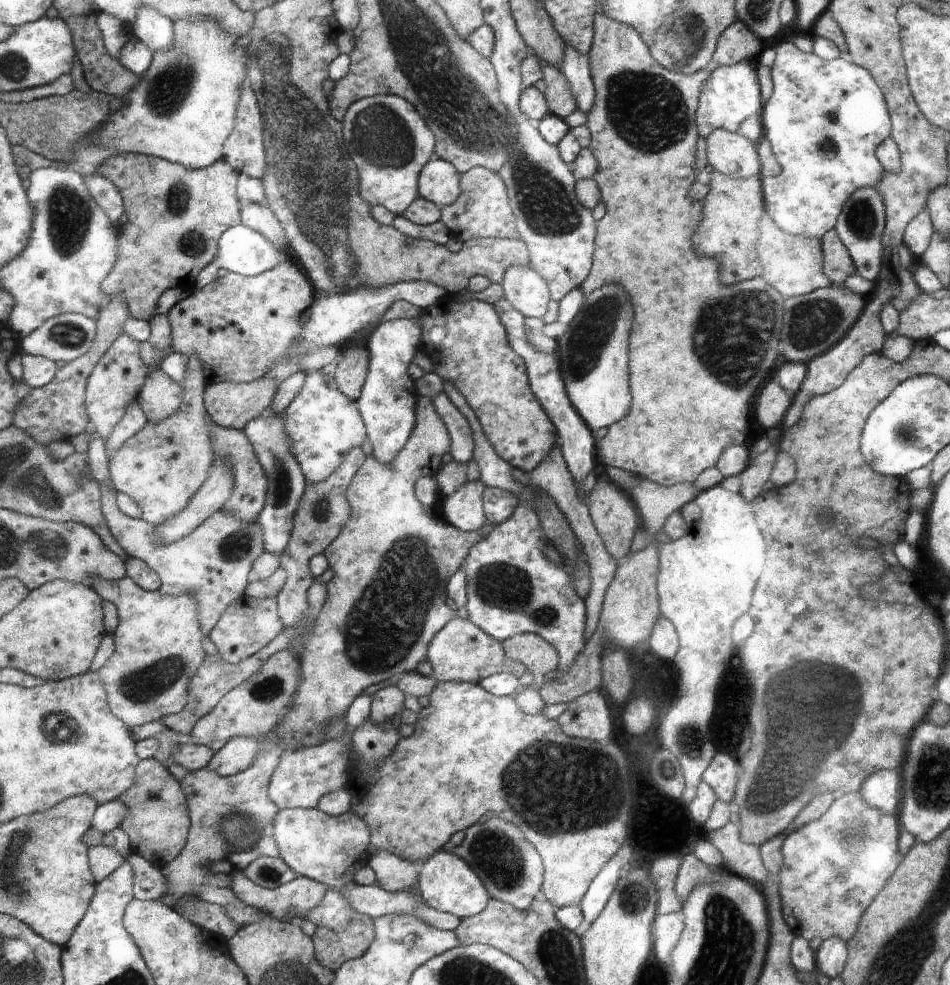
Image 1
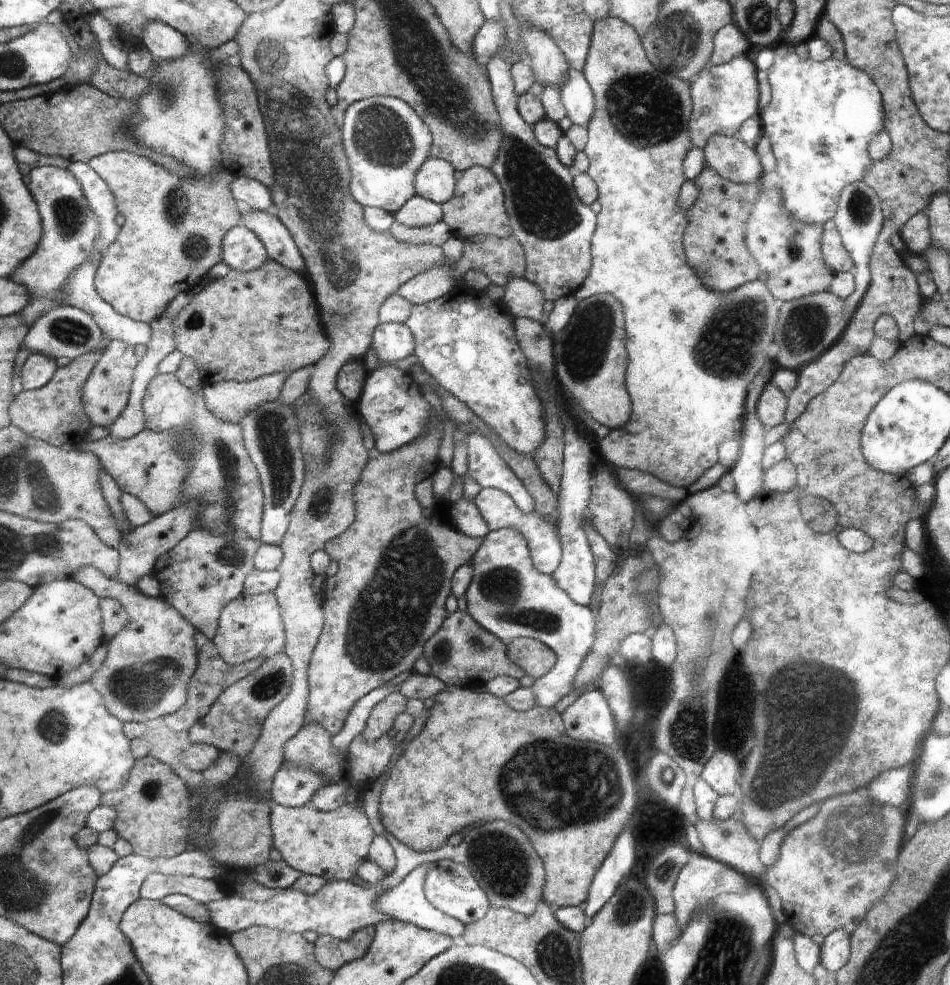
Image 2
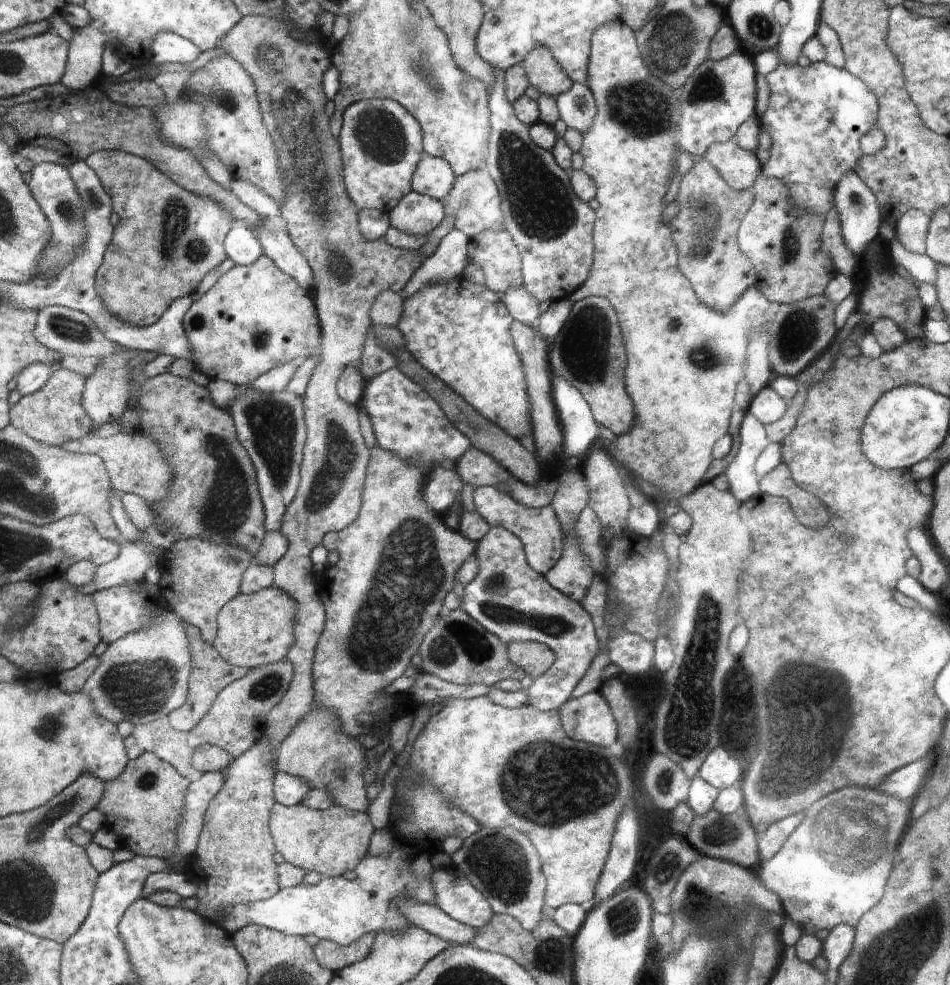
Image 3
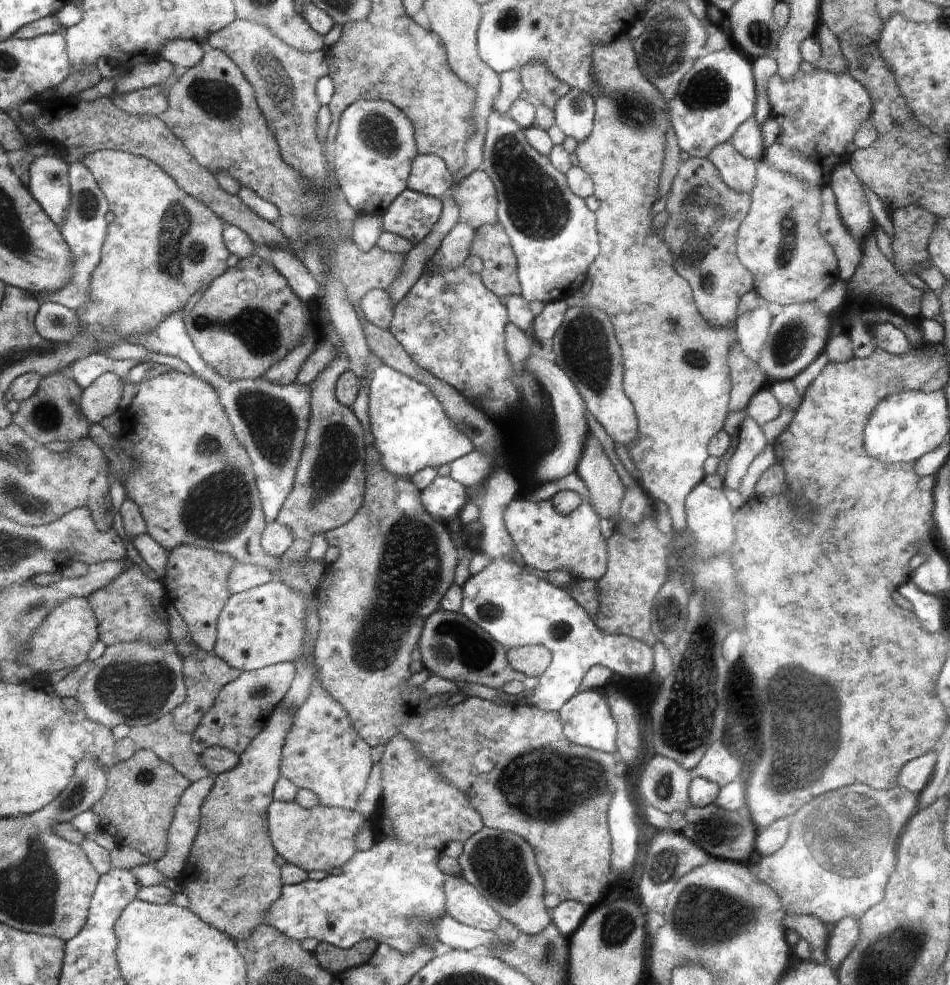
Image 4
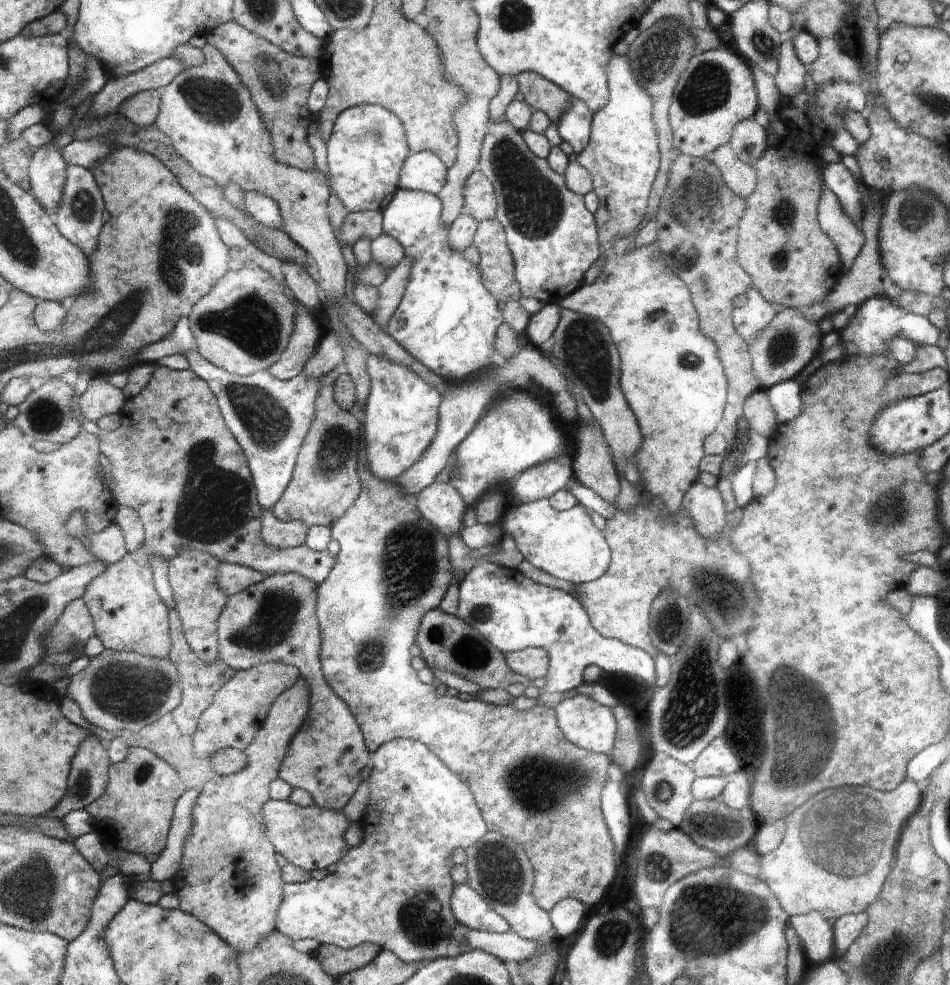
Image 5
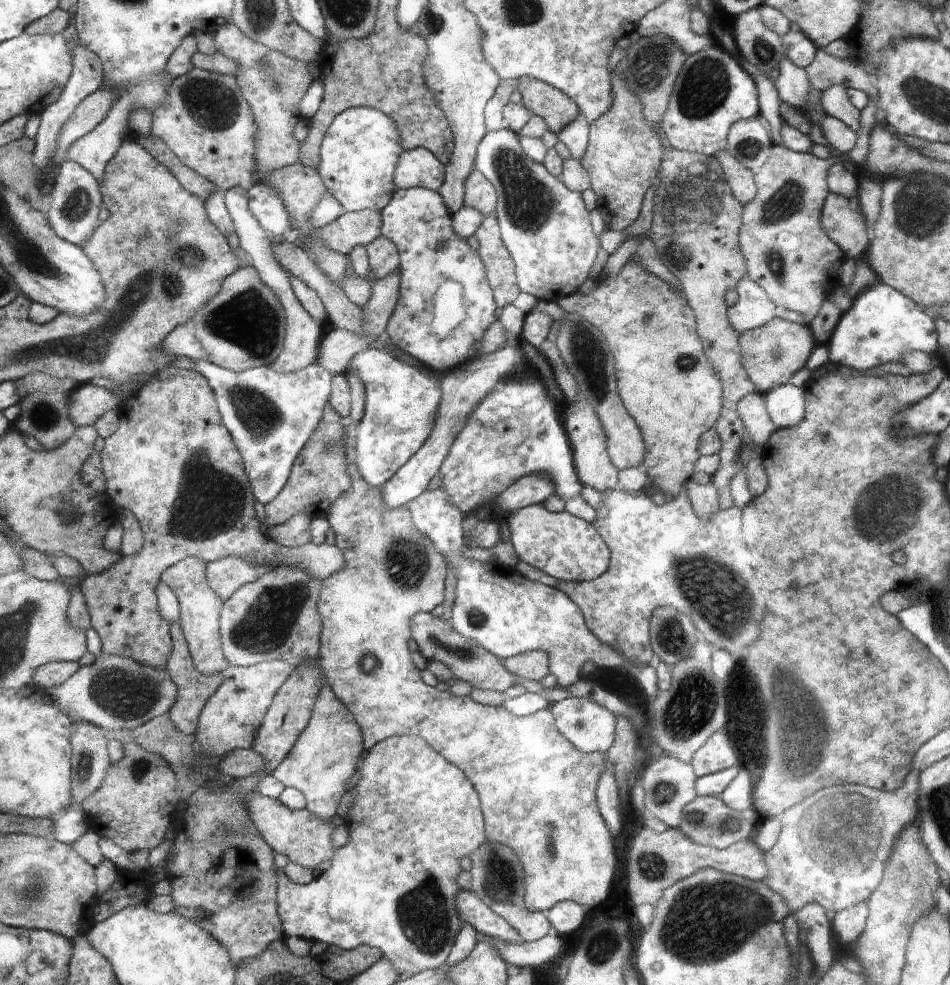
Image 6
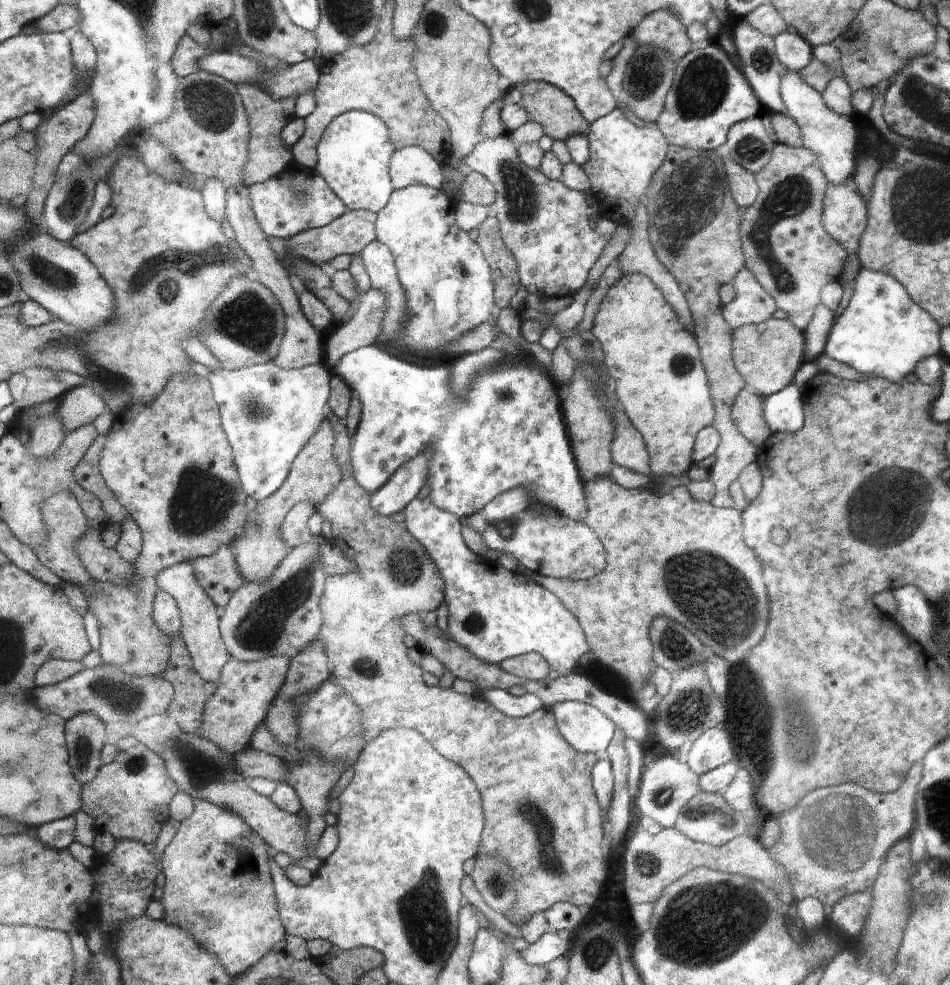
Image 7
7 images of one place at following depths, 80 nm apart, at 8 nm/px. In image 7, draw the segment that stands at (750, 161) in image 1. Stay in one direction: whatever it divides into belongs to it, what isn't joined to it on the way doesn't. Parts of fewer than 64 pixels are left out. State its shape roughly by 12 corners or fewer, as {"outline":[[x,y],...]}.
{"outline":[[723,157],[733,199],[742,211],[760,192],[756,176]]}

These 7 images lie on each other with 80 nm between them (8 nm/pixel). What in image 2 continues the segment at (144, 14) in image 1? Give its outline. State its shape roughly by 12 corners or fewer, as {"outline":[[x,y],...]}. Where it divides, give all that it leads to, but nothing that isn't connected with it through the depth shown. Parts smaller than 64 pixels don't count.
{"outline":[[164,21],[145,24],[142,46],[156,64],[183,55],[187,40]]}

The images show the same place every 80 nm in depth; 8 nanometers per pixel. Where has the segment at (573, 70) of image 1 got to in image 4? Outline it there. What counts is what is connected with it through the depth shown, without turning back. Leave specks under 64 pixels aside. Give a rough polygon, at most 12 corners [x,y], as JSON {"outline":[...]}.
{"outline":[[571,88],[553,106],[555,124],[583,141],[593,129],[595,100]]}

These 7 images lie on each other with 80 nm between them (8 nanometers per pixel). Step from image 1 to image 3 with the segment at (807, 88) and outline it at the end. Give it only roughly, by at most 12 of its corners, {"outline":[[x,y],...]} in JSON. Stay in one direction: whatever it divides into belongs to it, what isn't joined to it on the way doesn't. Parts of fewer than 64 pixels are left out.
{"outline":[[846,67],[765,78],[761,175],[824,216],[856,174],[878,96]]}

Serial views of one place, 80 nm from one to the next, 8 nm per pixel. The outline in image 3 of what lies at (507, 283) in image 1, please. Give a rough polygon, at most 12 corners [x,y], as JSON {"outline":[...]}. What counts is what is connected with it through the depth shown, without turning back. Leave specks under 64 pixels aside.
{"outline":[[522,285],[503,299],[514,320],[538,330],[541,303]]}

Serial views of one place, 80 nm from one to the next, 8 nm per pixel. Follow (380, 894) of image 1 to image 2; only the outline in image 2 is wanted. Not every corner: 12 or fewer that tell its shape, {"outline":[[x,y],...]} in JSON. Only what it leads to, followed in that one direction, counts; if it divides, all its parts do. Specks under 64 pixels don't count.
{"outline":[[420,863],[377,900],[380,912],[449,936],[465,924],[425,898]]}

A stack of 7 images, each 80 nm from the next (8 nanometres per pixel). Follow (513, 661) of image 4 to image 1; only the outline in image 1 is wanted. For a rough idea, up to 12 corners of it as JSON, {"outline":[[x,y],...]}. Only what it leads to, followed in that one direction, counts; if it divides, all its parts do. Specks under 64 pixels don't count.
{"outline":[[536,633],[501,642],[504,654],[544,678],[560,667],[557,648]]}

